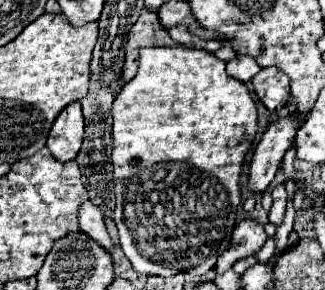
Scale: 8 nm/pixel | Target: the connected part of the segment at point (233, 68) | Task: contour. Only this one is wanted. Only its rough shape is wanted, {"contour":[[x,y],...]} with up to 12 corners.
{"contour":[[248,55],[228,61],[230,77],[248,83],[260,65]]}

